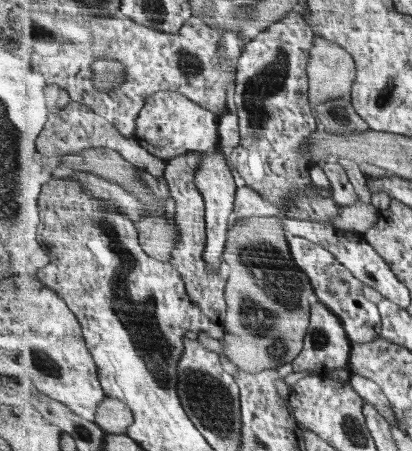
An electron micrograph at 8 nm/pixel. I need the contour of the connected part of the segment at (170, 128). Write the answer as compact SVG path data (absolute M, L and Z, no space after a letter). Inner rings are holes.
M161 90L149 96L140 111L135 138L143 149L167 163L189 152L215 153L220 147L220 116L184 93Z

